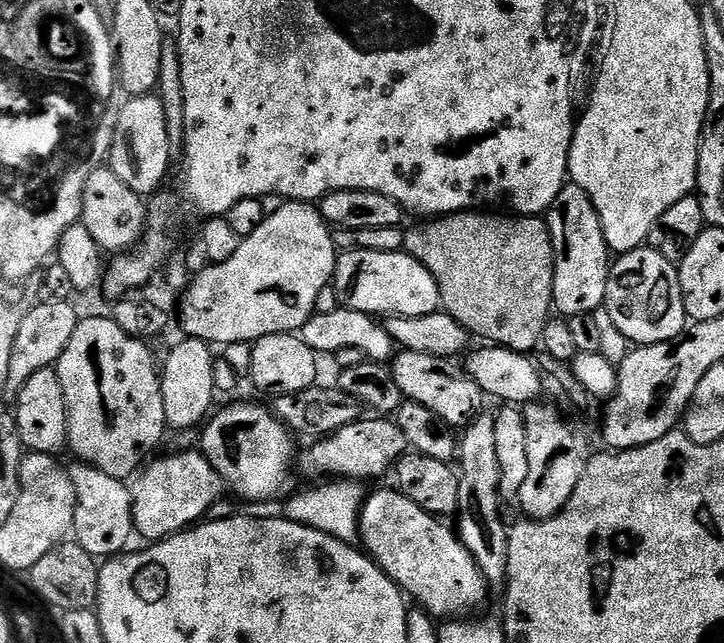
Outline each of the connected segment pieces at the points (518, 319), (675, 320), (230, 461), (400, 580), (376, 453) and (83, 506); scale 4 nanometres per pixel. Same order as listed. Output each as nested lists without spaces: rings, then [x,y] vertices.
[[[469,210],[416,222],[412,229],[404,232],[403,251],[422,262],[422,266],[434,274],[441,309],[448,312],[454,322],[461,324],[469,337],[476,339],[477,336],[480,342],[528,354],[535,344],[541,343],[544,329],[550,323],[548,311],[551,313],[554,308],[554,246],[548,222],[540,216],[488,214],[484,210]]]
[[[638,247],[611,261],[603,306],[613,326],[636,346],[677,340],[686,327],[677,265],[648,247]]]
[[[232,404],[229,408],[224,408],[220,413],[218,412],[215,413],[215,416],[217,415],[216,420],[214,416],[203,425],[202,435],[198,440],[198,448],[204,453],[210,466],[214,466],[214,470],[218,470],[225,485],[230,486],[231,491],[233,488],[244,500],[278,499],[277,501],[279,501],[285,494],[291,493],[293,491],[291,468],[294,468],[293,433],[285,428],[265,405],[263,408],[260,404]]]
[[[395,487],[380,488],[363,501],[358,513],[358,540],[363,551],[375,560],[376,565],[400,587],[405,597],[412,596],[417,605],[433,618],[464,618],[472,612],[488,596],[490,585],[485,580],[474,558],[460,541],[459,535],[451,527],[448,528],[443,519],[431,516],[418,502],[410,502]]]
[[[361,418],[352,424],[342,426],[331,436],[317,439],[304,453],[299,453],[298,468],[308,476],[316,478],[343,478],[369,482],[375,476],[391,469],[396,461],[409,451],[406,434],[392,418]]]
[[[76,462],[73,465],[68,468],[68,477],[76,495],[76,509],[72,523],[75,543],[80,544],[82,550],[86,550],[86,554],[97,558],[121,555],[129,547],[128,539],[133,539],[134,536],[133,489],[127,488],[129,485],[125,481],[98,470],[92,464]]]

